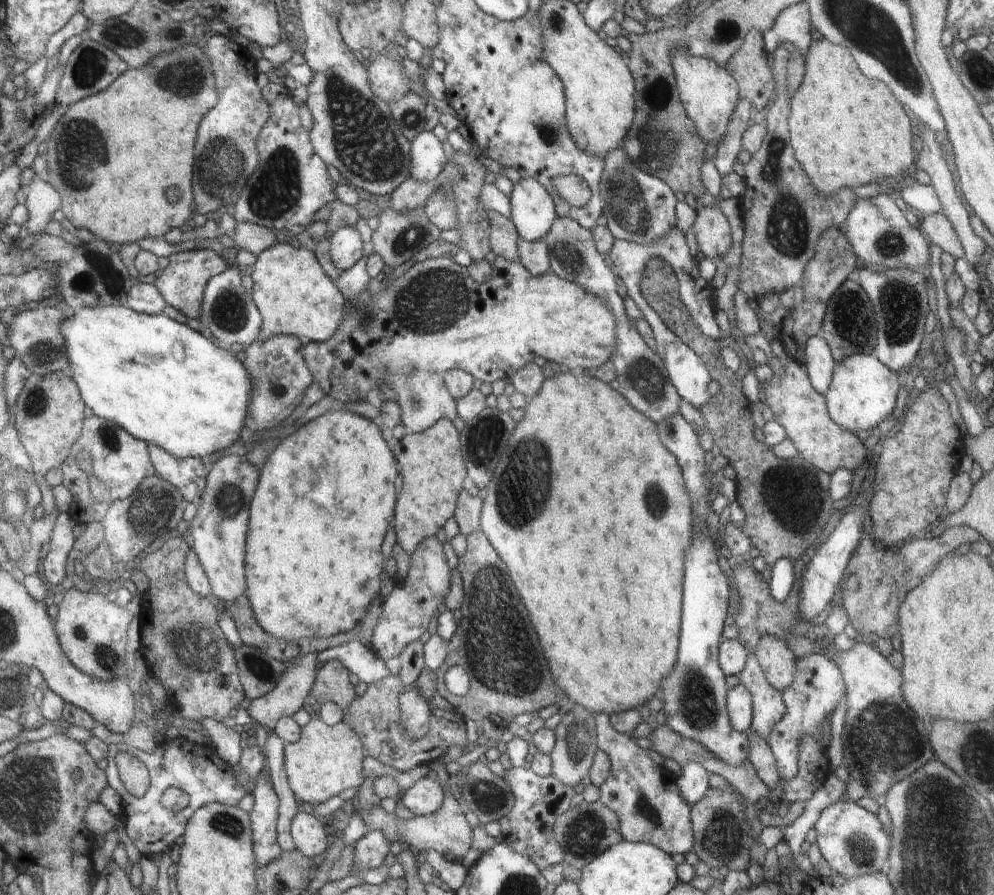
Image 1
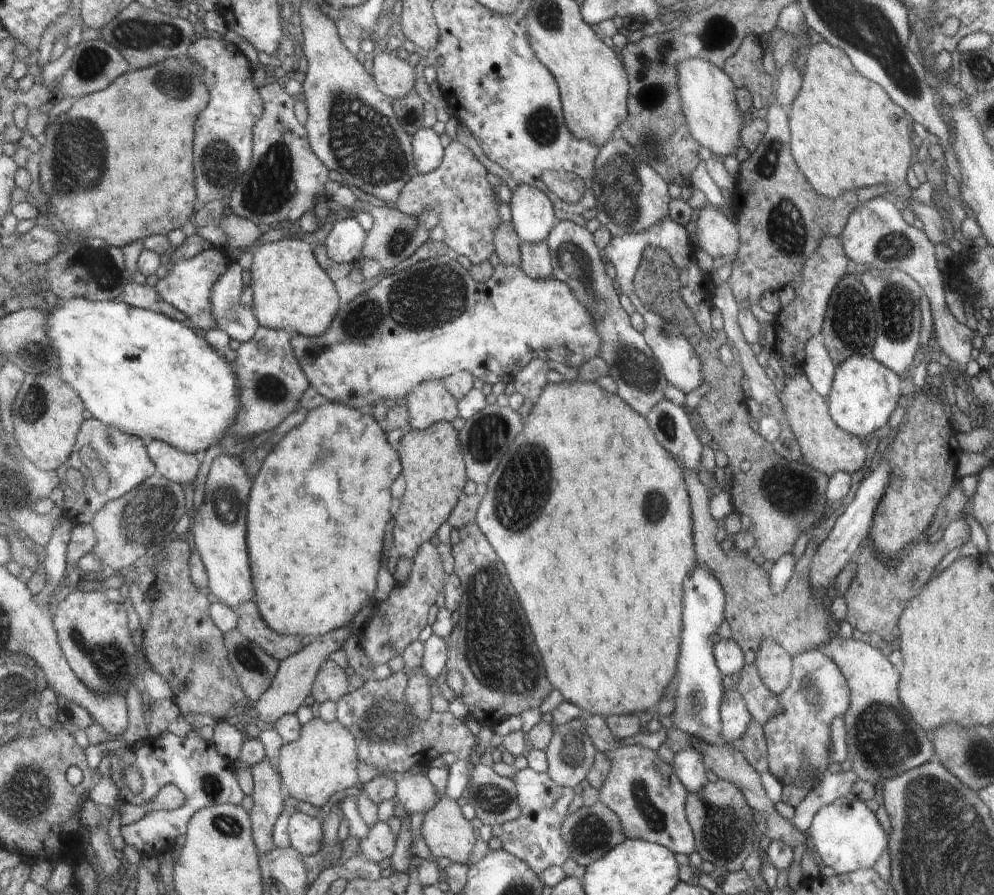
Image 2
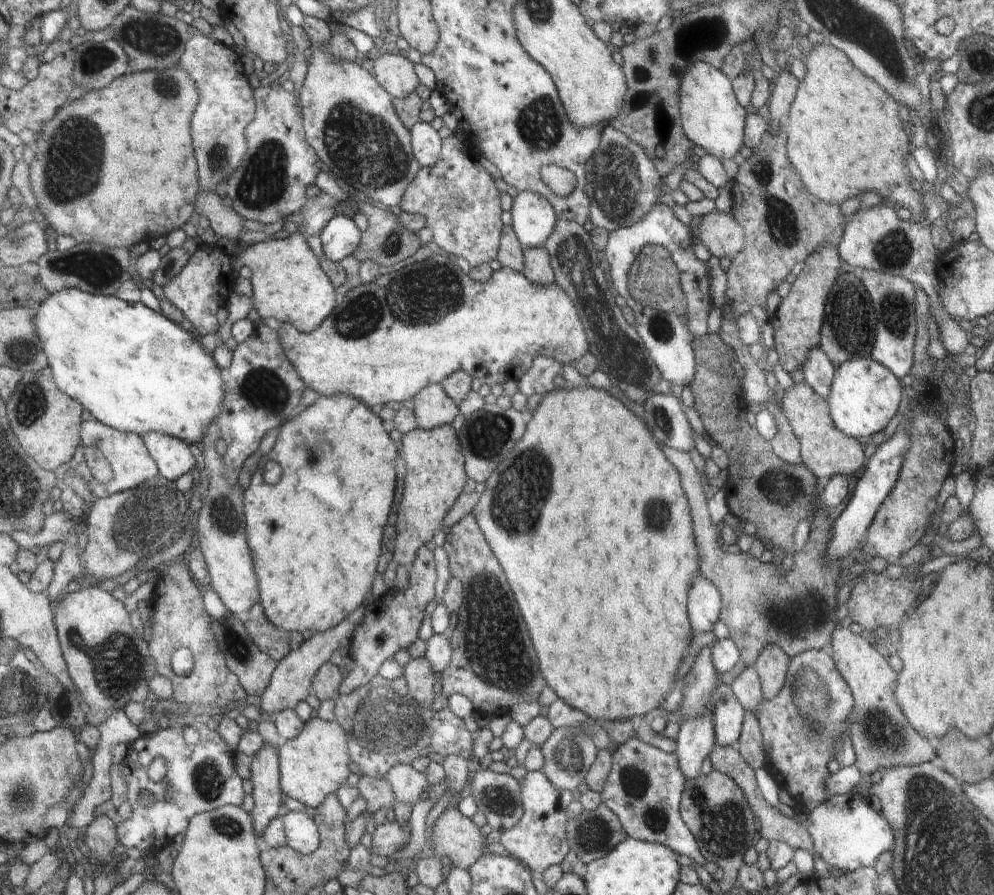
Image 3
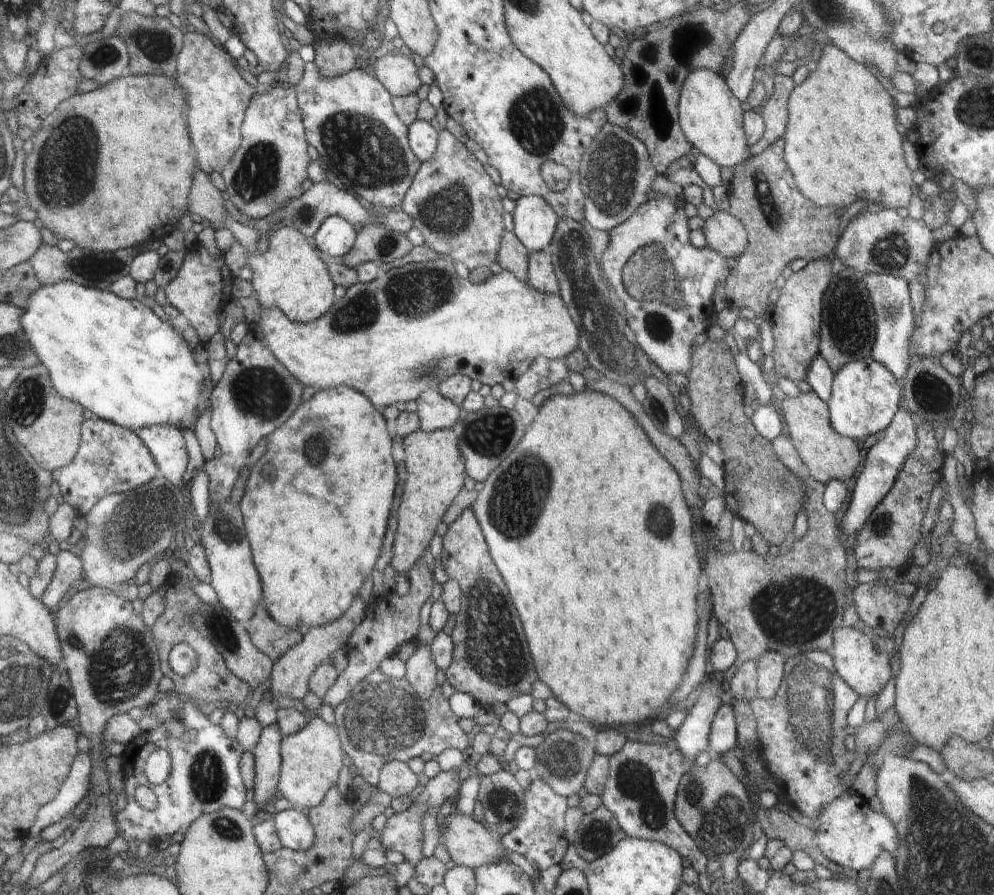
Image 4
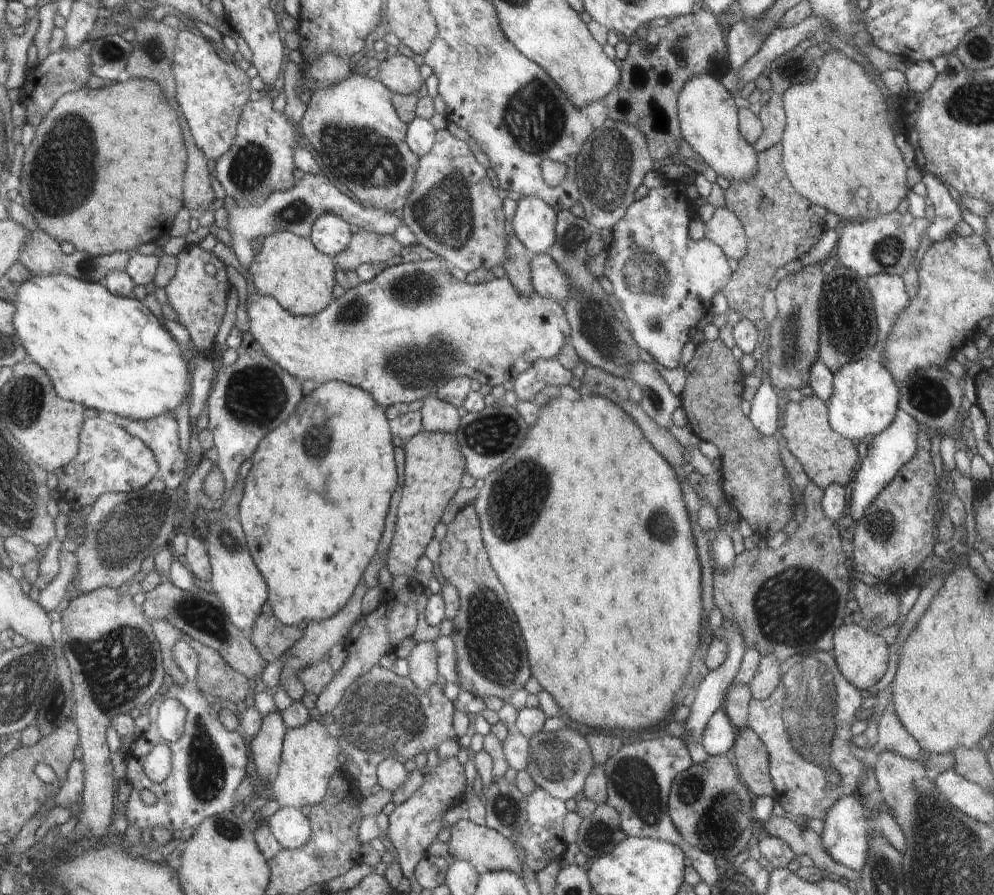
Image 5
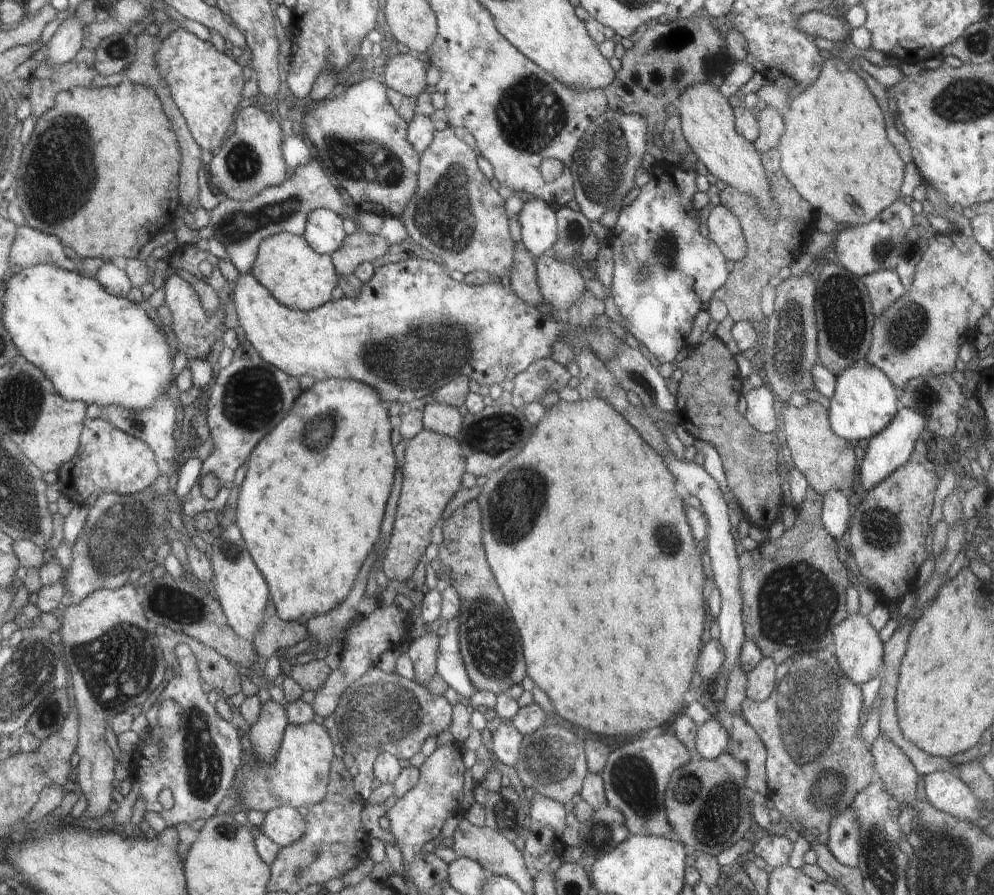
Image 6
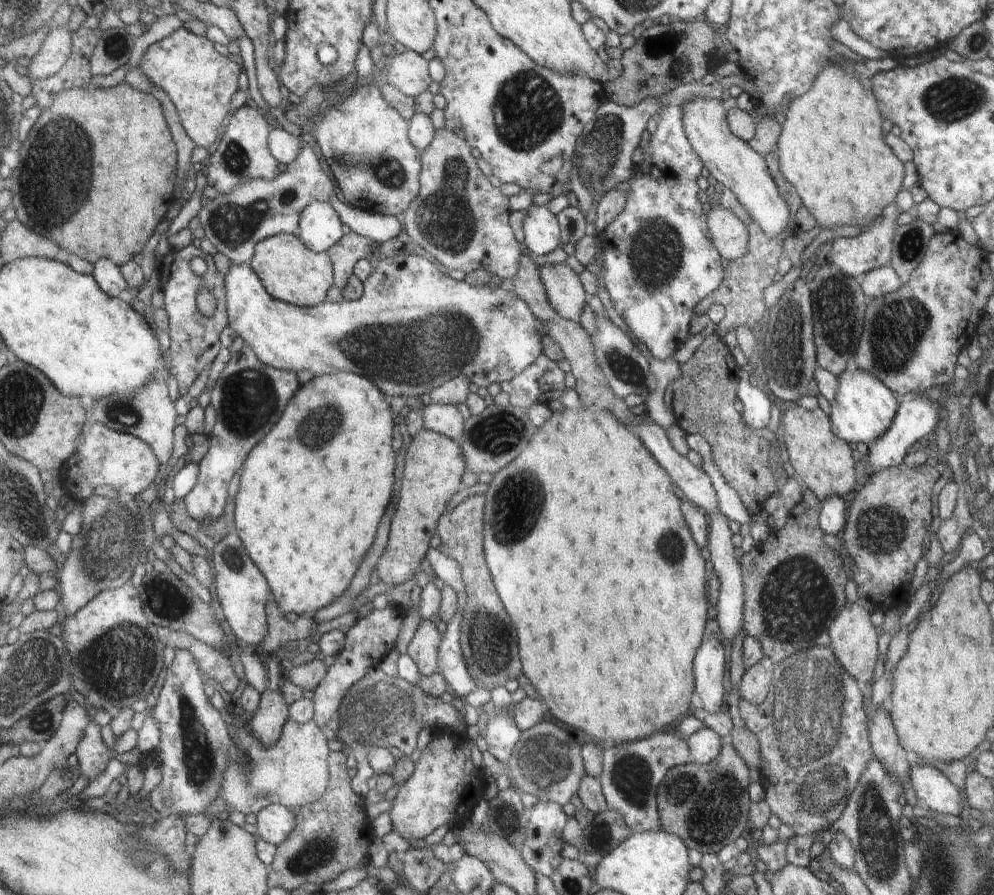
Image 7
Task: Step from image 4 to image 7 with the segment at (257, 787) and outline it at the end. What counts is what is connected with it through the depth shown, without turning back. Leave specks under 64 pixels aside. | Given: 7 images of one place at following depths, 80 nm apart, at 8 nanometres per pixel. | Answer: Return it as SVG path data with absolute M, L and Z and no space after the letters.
M265 688L264 692L261 692L255 714L248 718L248 728L267 747L274 746L280 734L283 733L282 726L285 726L286 718L288 718L286 703L280 689L269 691Z

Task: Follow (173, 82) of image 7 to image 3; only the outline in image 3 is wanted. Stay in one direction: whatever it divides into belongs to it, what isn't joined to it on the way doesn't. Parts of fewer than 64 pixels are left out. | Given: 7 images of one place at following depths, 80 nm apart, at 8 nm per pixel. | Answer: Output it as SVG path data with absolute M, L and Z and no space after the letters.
M193 34L179 60L179 66L190 70L201 91L198 114L194 114L194 146L198 146L198 174L203 193L216 193L222 182L228 182L248 148L244 131L254 120L256 101L252 98L253 85L242 68L243 60L238 60L240 56L225 44Z

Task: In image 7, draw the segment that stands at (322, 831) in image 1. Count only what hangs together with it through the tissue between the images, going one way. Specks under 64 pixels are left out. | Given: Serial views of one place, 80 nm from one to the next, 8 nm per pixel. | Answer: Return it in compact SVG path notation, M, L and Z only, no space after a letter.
M273 804L262 809L258 816L258 834L260 839L278 846L295 829L295 815L288 807Z

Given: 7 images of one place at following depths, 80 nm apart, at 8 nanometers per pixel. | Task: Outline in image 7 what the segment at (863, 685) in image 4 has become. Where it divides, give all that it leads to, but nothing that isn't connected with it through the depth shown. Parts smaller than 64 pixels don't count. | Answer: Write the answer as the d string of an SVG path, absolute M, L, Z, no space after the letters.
M846 604L835 616L829 635L831 638L831 649L837 657L837 661L842 663L844 669L858 682L864 684L864 680L872 680L874 676L874 666L876 666L876 656L878 656L878 636L876 630L870 622L870 613L866 606L860 604Z

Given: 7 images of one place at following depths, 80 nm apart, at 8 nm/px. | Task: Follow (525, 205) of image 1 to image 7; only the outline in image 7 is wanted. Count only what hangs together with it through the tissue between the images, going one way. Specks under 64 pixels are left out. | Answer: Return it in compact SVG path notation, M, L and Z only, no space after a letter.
M536 205L523 221L524 245L531 255L544 256L560 246L556 216L545 205Z

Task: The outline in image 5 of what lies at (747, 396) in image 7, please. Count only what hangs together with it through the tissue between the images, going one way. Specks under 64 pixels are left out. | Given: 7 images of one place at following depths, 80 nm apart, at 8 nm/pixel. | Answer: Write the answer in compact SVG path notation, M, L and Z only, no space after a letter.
M764 380L751 402L751 412L747 417L754 428L767 437L779 435L782 427L780 409L778 409L779 397L780 394L772 384Z

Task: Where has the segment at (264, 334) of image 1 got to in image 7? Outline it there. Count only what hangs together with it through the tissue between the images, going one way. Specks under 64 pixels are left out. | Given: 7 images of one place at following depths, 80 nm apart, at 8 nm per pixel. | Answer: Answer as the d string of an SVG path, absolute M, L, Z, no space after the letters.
M280 233L257 242L249 265L258 274L270 295L299 307L310 308L324 303L328 288L334 284L332 258L328 258L328 253L310 252L298 235L290 233Z

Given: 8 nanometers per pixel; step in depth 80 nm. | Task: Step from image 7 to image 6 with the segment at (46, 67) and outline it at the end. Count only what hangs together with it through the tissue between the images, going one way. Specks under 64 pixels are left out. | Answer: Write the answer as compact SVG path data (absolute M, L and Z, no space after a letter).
M75 15L62 20L48 46L45 62L57 65L72 60L82 48L84 22Z

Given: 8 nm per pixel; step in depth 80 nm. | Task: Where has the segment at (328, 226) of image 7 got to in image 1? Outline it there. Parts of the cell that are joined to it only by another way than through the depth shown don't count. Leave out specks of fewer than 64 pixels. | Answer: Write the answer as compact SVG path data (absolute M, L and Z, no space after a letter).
M346 224L330 240L330 256L338 270L351 269L362 258L362 240L354 228Z

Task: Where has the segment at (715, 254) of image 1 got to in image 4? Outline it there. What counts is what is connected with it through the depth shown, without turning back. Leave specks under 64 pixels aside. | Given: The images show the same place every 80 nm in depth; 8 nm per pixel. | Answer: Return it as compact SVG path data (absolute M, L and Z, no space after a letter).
M714 210L712 216L701 221L706 244L725 259L740 257L748 244L748 228L741 219L729 212Z

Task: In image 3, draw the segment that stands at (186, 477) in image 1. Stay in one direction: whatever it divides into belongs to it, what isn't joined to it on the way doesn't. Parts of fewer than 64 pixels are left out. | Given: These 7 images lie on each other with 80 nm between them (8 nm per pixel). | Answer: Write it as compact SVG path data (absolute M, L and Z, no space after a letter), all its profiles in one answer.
M155 432L145 434L142 439L157 463L157 469L165 479L178 480L182 474L195 468L195 456L192 456L192 452L188 450L182 439Z

